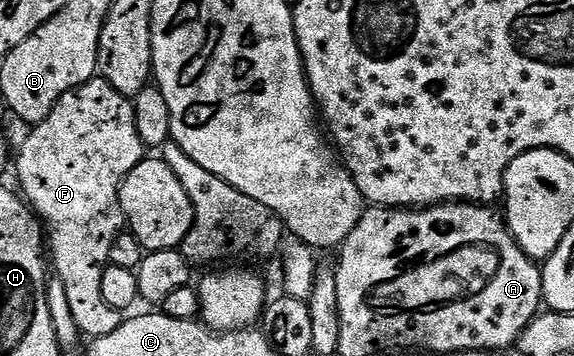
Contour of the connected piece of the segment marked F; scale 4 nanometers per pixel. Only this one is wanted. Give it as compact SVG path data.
M98 75L64 94L50 114L29 132L22 150L16 153L21 196L44 226L48 257L54 260L54 269L58 272L56 279L64 287L64 296L68 299L72 319L76 319L79 334L86 339L112 335L112 331L122 325L124 317L119 310L104 303L100 279L110 264L112 243L124 229L122 208L118 205L122 180L144 159L144 146L136 131L133 100L120 95L120 91Z

